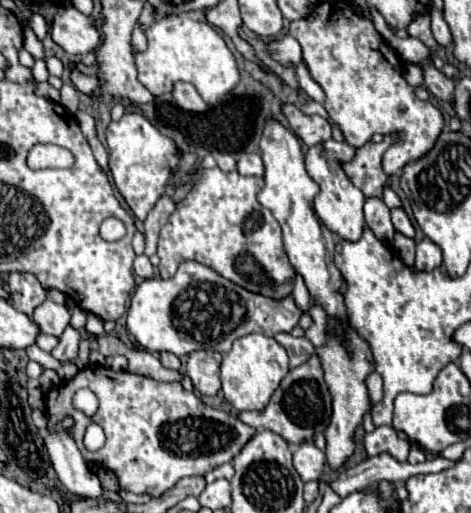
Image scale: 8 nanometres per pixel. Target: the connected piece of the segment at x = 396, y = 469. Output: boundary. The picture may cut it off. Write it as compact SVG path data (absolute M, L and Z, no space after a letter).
M382 453L376 457L368 457L366 461L348 467L348 473L342 471L338 473L338 477L330 483L332 489L340 495L346 497L354 491L364 491L368 487L374 487L380 481L390 481L390 483L402 483L412 475L420 475L420 473L440 473L442 469L450 469L450 465L454 465L454 461L438 457L432 461L424 461L424 463L398 463L392 455Z

